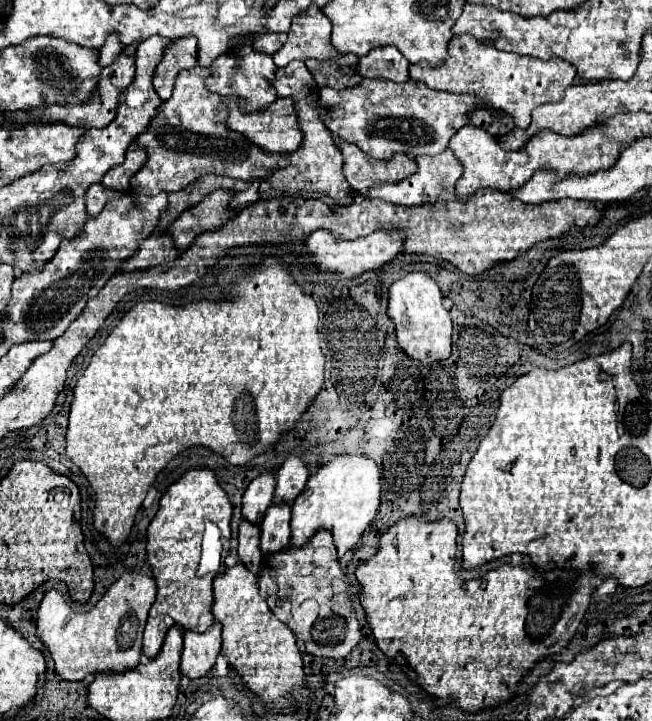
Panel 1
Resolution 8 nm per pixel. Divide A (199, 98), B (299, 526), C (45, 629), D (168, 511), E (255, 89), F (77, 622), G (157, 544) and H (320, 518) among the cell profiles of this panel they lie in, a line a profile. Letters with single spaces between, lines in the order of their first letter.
A
B H
C F
D G
E

